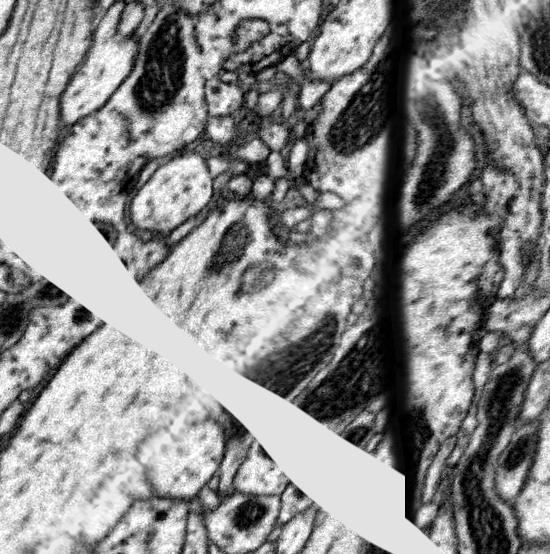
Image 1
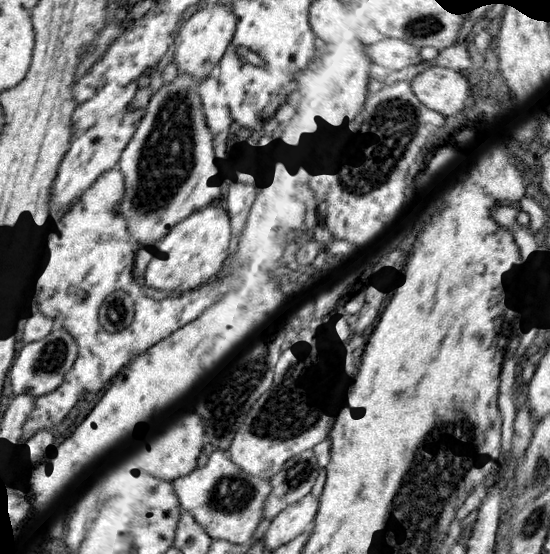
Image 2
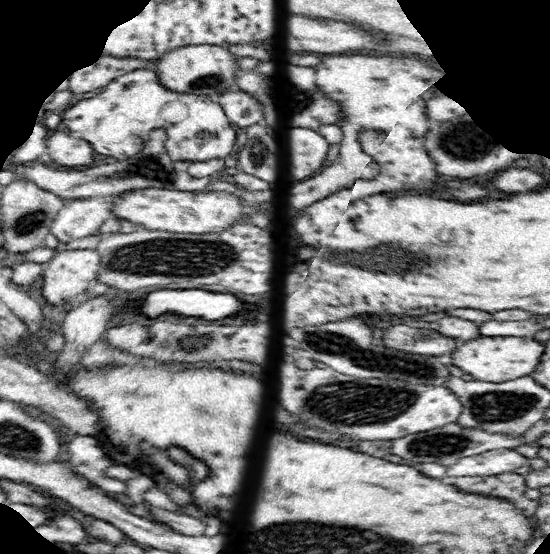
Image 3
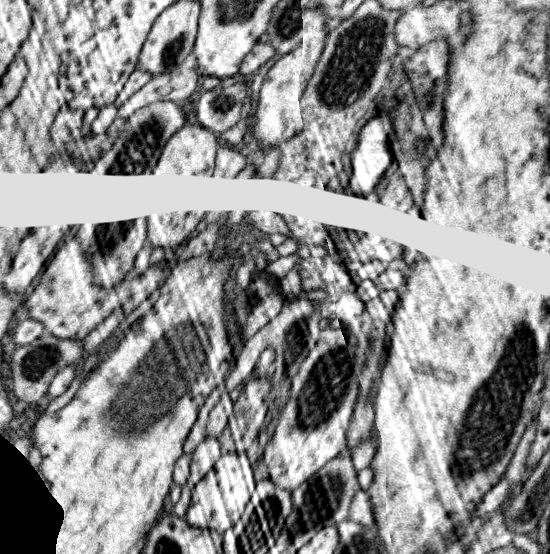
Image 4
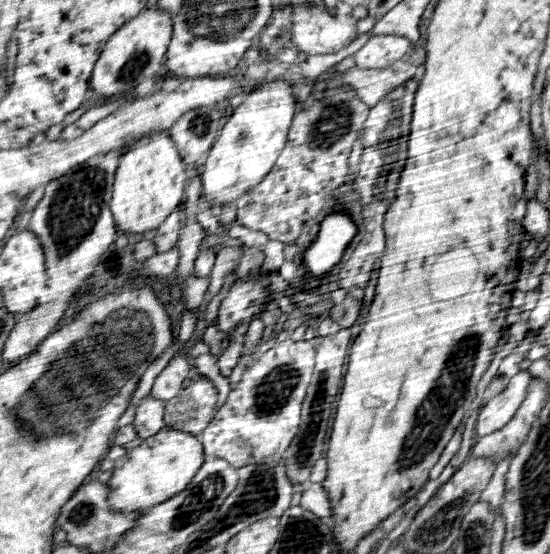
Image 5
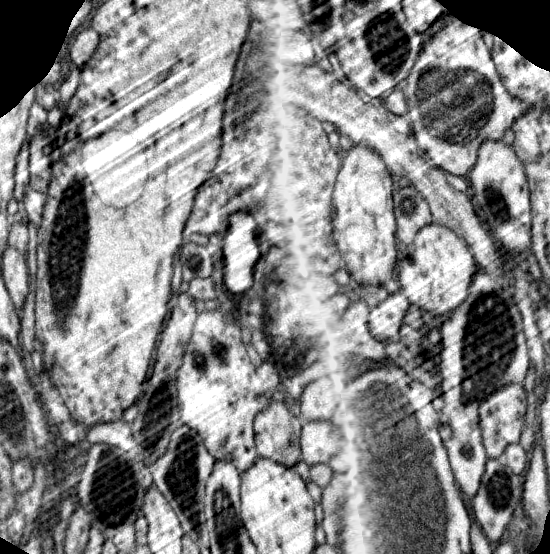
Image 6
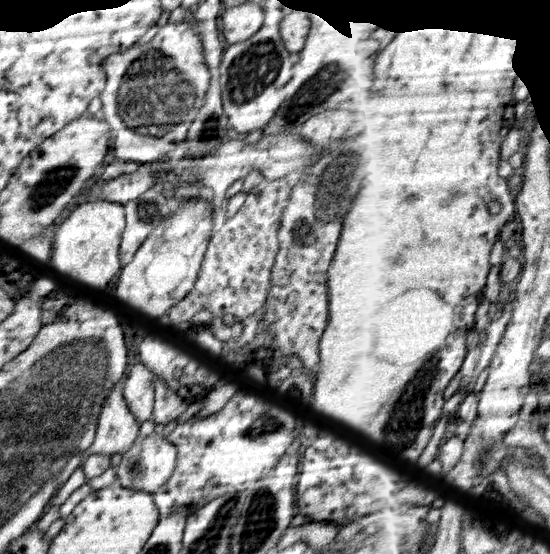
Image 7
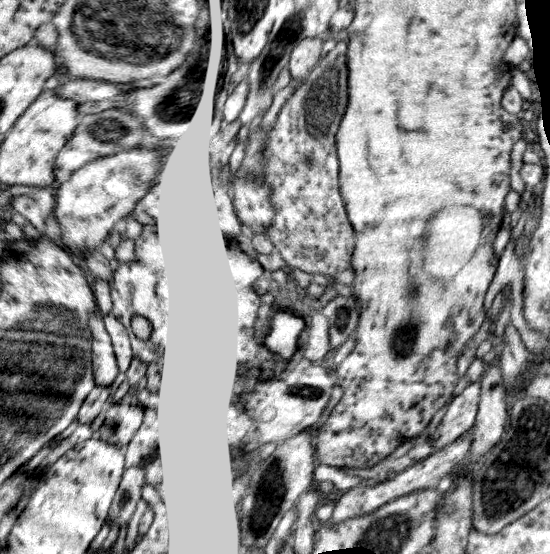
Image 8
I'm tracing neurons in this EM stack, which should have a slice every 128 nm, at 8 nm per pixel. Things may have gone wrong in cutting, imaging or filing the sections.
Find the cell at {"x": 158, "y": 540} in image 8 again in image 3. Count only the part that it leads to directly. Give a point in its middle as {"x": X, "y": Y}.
{"x": 487, "y": 463}

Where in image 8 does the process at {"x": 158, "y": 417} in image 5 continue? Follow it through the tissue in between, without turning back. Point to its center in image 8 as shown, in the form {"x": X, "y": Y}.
{"x": 105, "y": 369}

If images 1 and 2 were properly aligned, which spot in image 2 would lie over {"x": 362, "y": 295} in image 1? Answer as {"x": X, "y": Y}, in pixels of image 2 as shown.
{"x": 301, "y": 321}

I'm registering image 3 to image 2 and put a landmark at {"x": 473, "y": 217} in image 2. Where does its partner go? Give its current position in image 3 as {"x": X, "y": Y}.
{"x": 183, "y": 428}

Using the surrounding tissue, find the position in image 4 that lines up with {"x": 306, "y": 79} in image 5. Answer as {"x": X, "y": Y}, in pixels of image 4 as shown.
{"x": 325, "y": 28}

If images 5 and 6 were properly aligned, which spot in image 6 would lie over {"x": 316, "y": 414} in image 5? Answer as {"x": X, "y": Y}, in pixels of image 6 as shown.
{"x": 171, "y": 363}

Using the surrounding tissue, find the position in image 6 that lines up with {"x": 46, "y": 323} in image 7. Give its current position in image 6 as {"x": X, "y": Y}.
{"x": 439, "y": 405}

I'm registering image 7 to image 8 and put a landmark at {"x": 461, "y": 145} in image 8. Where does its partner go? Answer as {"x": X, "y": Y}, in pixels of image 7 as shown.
{"x": 441, "y": 224}

